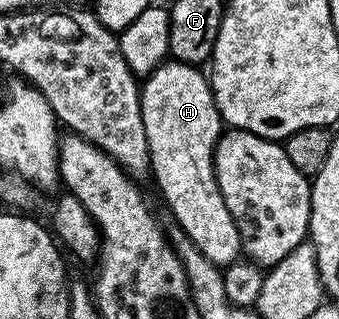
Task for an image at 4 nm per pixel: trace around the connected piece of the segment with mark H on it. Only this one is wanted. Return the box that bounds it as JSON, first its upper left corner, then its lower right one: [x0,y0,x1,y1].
[140,60,242,267]

